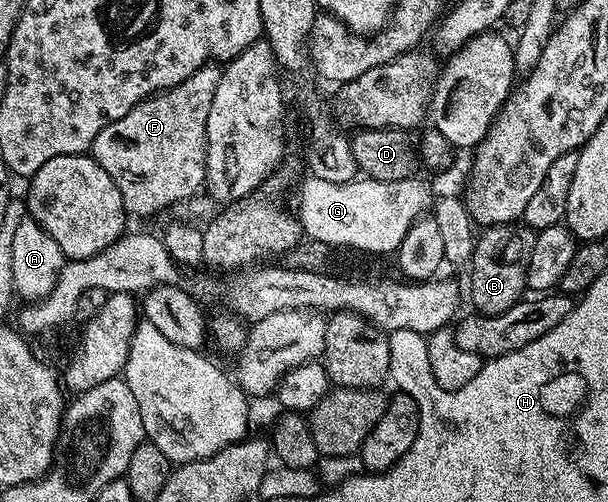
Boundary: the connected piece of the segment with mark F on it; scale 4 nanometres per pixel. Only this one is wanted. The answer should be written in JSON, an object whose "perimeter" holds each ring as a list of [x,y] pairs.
{"perimeter":[[[217,65],[201,66],[188,80],[176,84],[171,90],[164,90],[145,98],[128,112],[128,116],[120,116],[108,128],[96,136],[92,147],[92,156],[112,176],[116,188],[120,188],[120,196],[124,200],[127,215],[138,218],[150,218],[169,206],[185,203],[193,198],[206,184],[206,129],[208,128],[208,108],[212,108],[212,96],[216,92],[216,84],[220,84],[222,70]]]}

